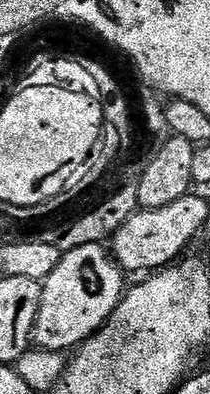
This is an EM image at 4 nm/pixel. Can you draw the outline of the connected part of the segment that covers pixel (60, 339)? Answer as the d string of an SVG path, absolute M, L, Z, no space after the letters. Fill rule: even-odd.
M104 243L85 244L64 253L43 282L41 308L35 321L33 342L40 350L71 352L99 333L125 293L125 271Z

